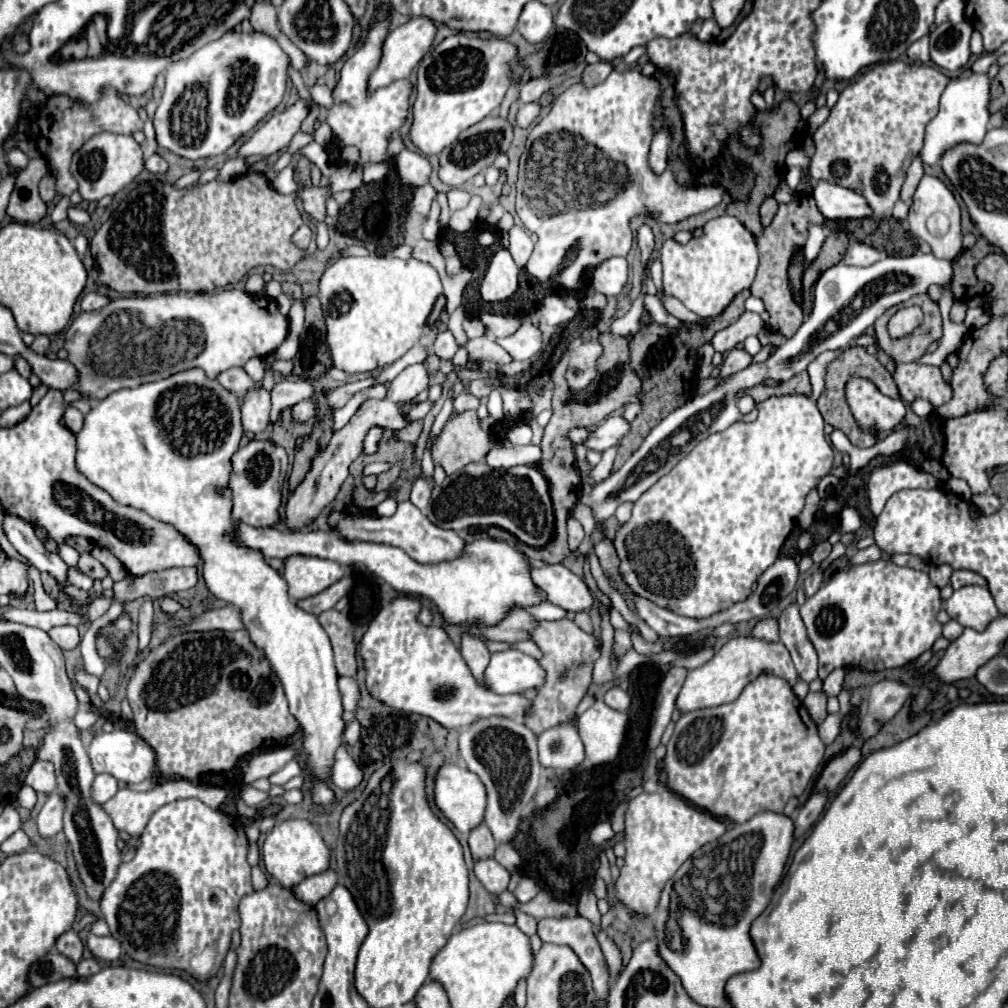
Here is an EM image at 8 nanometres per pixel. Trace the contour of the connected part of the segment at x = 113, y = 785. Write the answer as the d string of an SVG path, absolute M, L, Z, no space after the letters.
M106 773L102 775L96 775L94 783L92 783L92 801L102 805L106 803L108 799L112 799L116 795L116 789L118 789L118 781L114 777L108 777Z

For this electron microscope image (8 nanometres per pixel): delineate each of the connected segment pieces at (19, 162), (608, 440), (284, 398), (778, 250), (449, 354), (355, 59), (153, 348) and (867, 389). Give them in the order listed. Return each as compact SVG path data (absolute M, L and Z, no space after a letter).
M12 148L7 152L7 162L14 169L24 169L29 163L29 157L19 148Z
M620 415L608 417L606 421L602 421L602 425L590 429L584 445L592 451L606 451L608 447L618 445L618 441L624 437L624 433L628 433L628 429L630 423L624 421Z
M293 376L284 377L276 383L270 392L271 412L270 422L275 423L277 416L287 407L293 406L296 401L302 401L314 395L316 389L306 380L293 379Z
M796 195L788 205L778 207L778 213L774 215L772 223L762 231L762 235L756 237L756 245L760 251L760 265L758 265L756 279L750 287L750 293L764 301L766 311L770 313L768 329L772 333L780 333L786 339L790 339L798 331L804 319L802 309L792 299L786 271L788 271L788 263L794 251L804 245L804 237L812 223L824 223L822 213L816 209L816 201L812 201L812 195Z
M444 331L444 333L440 333L436 337L436 341L434 341L434 353L436 353L436 357L440 361L452 359L456 351L458 351L458 343L456 343L456 339L454 339L454 335L450 331Z
M382 7L386 11L384 19L374 21L372 27L366 33L366 39L362 43L362 47L358 47L342 65L340 71L340 79L336 83L336 87L332 89L332 107L326 111L324 121L330 125L332 133L334 133L334 143L330 143L330 155L332 155L332 163L338 163L338 153L342 147L346 145L354 145L360 151L360 165L368 167L374 163L384 163L388 161L388 145L390 145L390 135L394 131L398 131L406 117L408 117L408 109L410 109L410 95L412 95L412 83L408 79L398 79L392 81L388 87L384 89L376 89L372 93L368 93L368 77L376 71L380 59L382 59L382 45L386 41L388 35L388 27L390 27L390 11L386 7Z
M224 289L220 293L164 293L164 295L154 295L154 297L118 297L116 301L110 301L104 309L90 311L90 313L80 313L66 331L66 345L64 347L68 351L68 361L72 361L72 365L76 365L76 369L80 373L78 389L84 395L104 399L106 395L110 395L114 391L120 391L120 389L126 389L126 387L138 387L138 385L150 383L150 381L160 381L160 379L166 379L166 377L170 377L174 373L180 373L180 371L192 369L192 367L200 367L206 373L206 377L212 379L212 377L216 377L218 373L222 373L222 371L226 371L230 367L244 367L246 361L252 359L252 357L264 359L264 357L272 355L284 343L288 333L290 333L288 317L284 317L280 313L278 303L274 299L270 299L268 295L250 295L250 293L240 291L240 289Z
M850 377L846 383L846 403L866 433L884 433L902 423L906 407L902 399L890 399L878 391L878 387L864 377Z

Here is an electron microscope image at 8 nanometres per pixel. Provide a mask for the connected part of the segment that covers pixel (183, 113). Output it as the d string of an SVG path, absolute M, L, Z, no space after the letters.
M228 31L190 57L170 63L166 87L154 115L158 145L190 161L222 155L280 105L288 65L290 57L276 39L258 31Z

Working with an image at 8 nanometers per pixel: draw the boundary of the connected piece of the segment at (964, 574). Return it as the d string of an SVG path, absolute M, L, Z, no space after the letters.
M954 571L952 577L950 577L950 585L952 589L960 589L964 585L984 585L984 579L978 575L978 573L972 573L972 571Z

